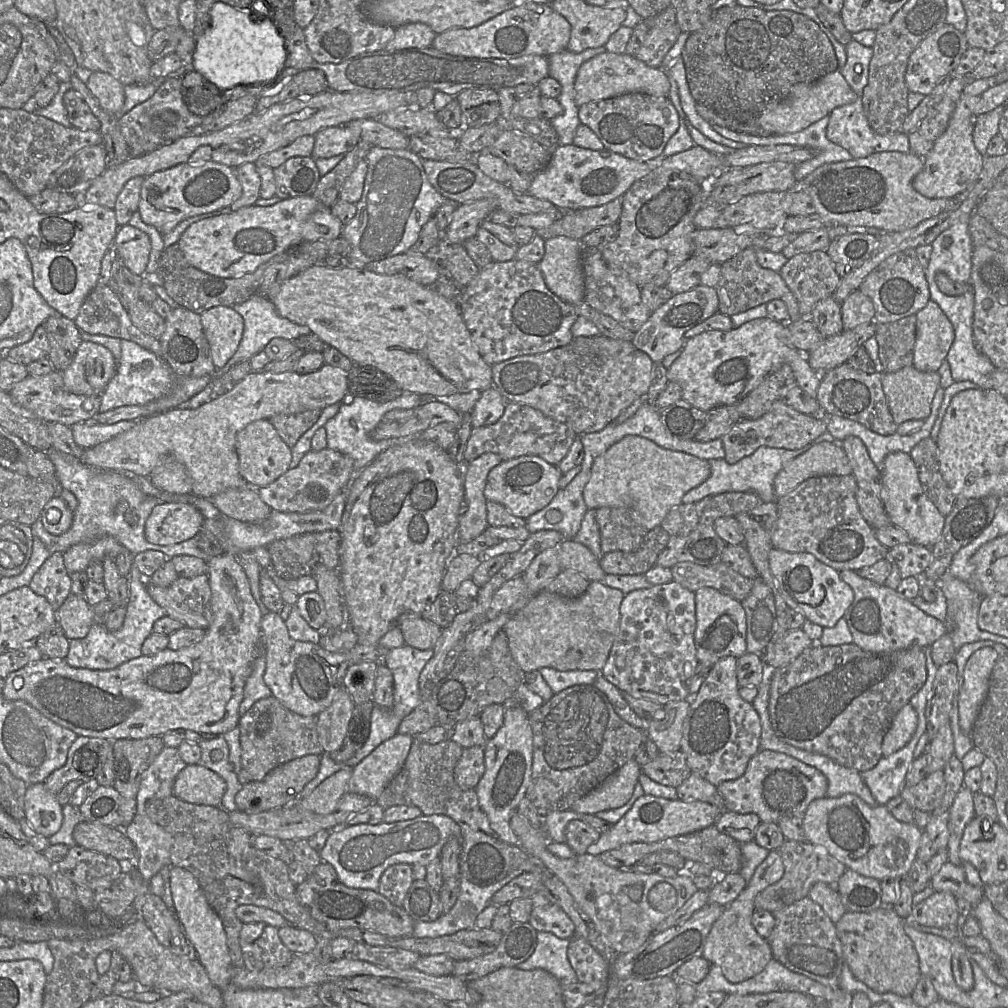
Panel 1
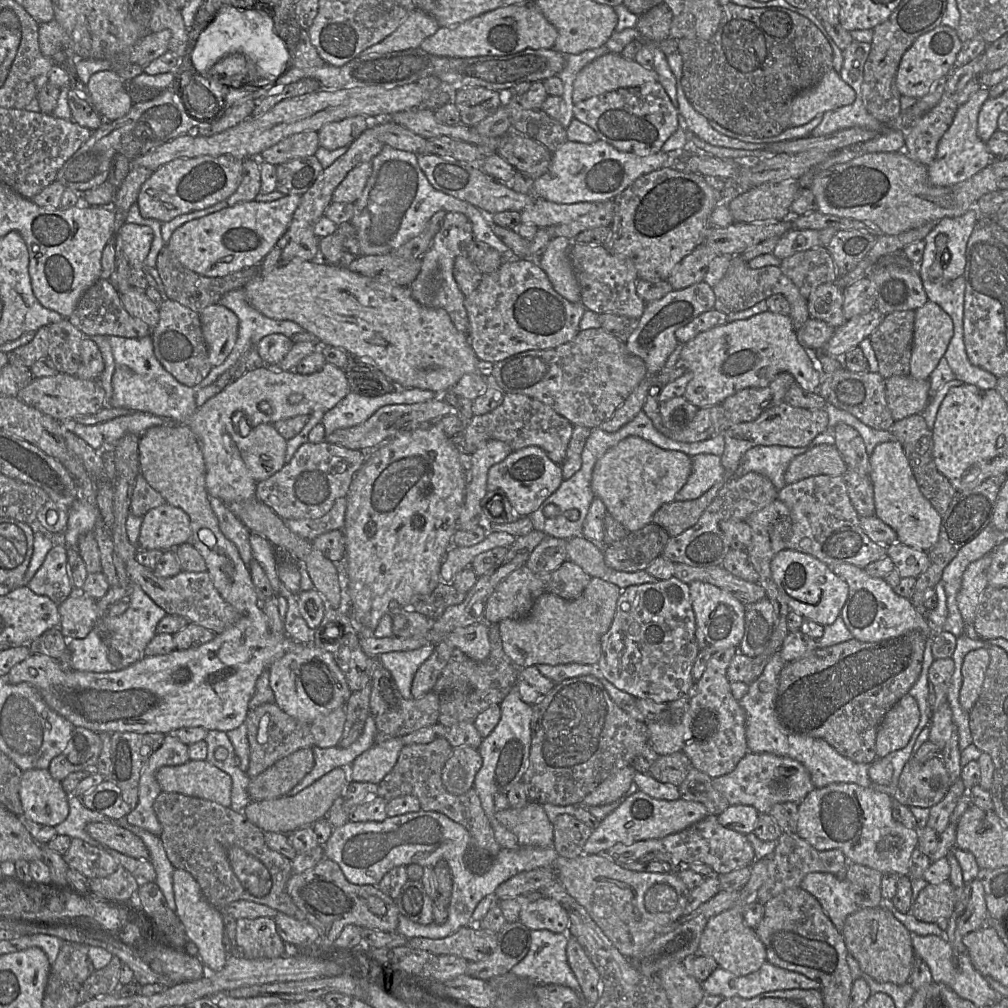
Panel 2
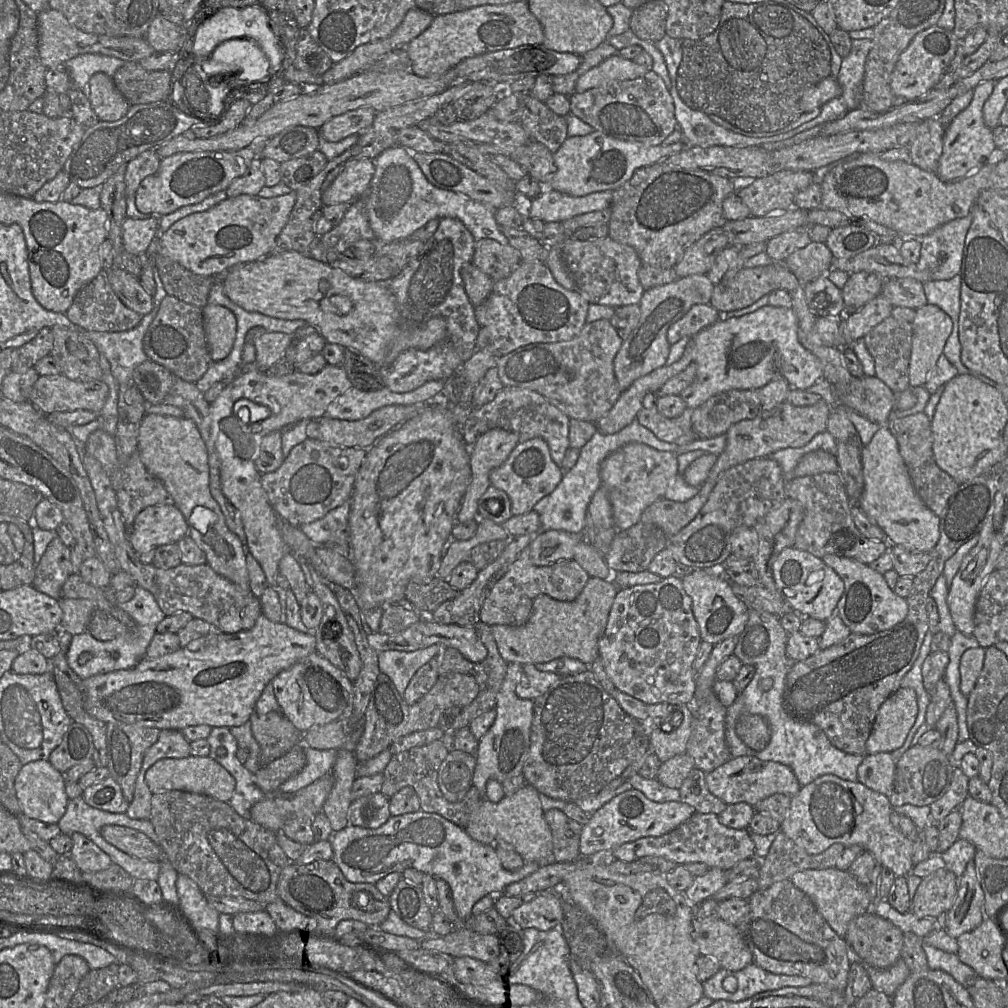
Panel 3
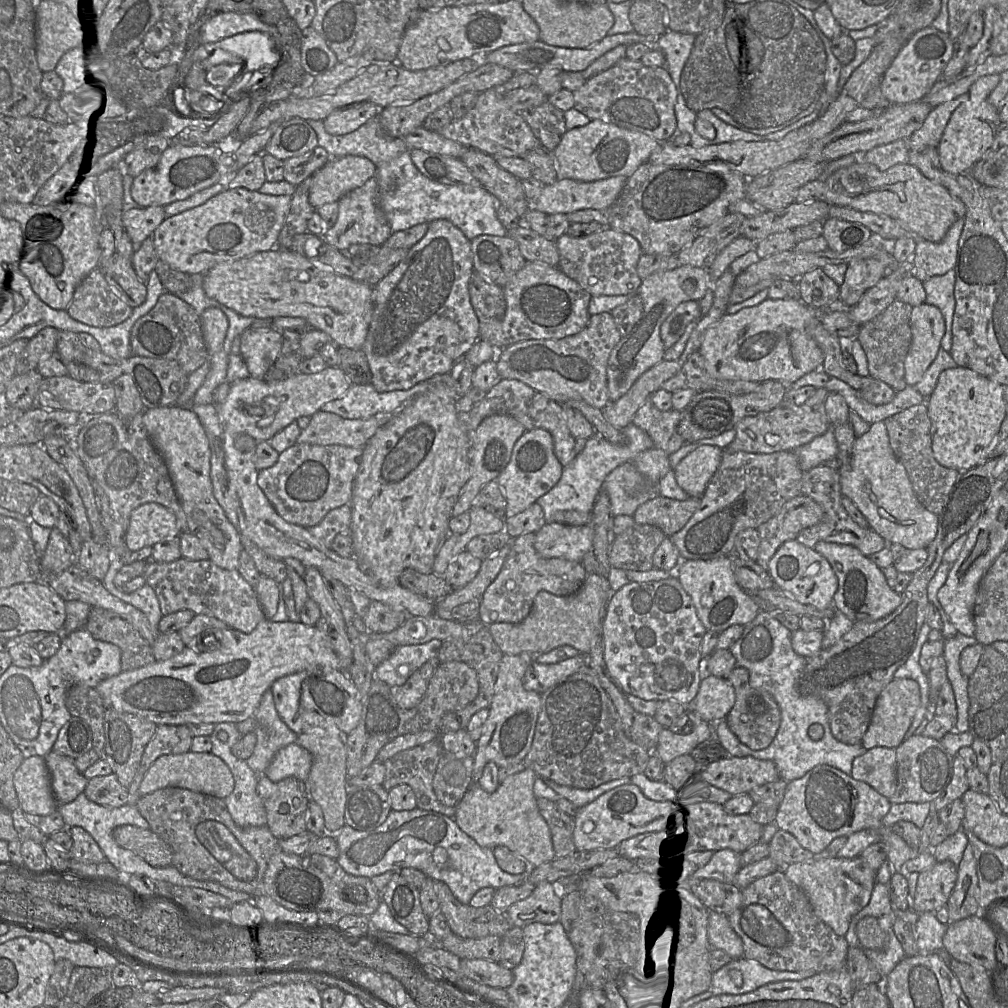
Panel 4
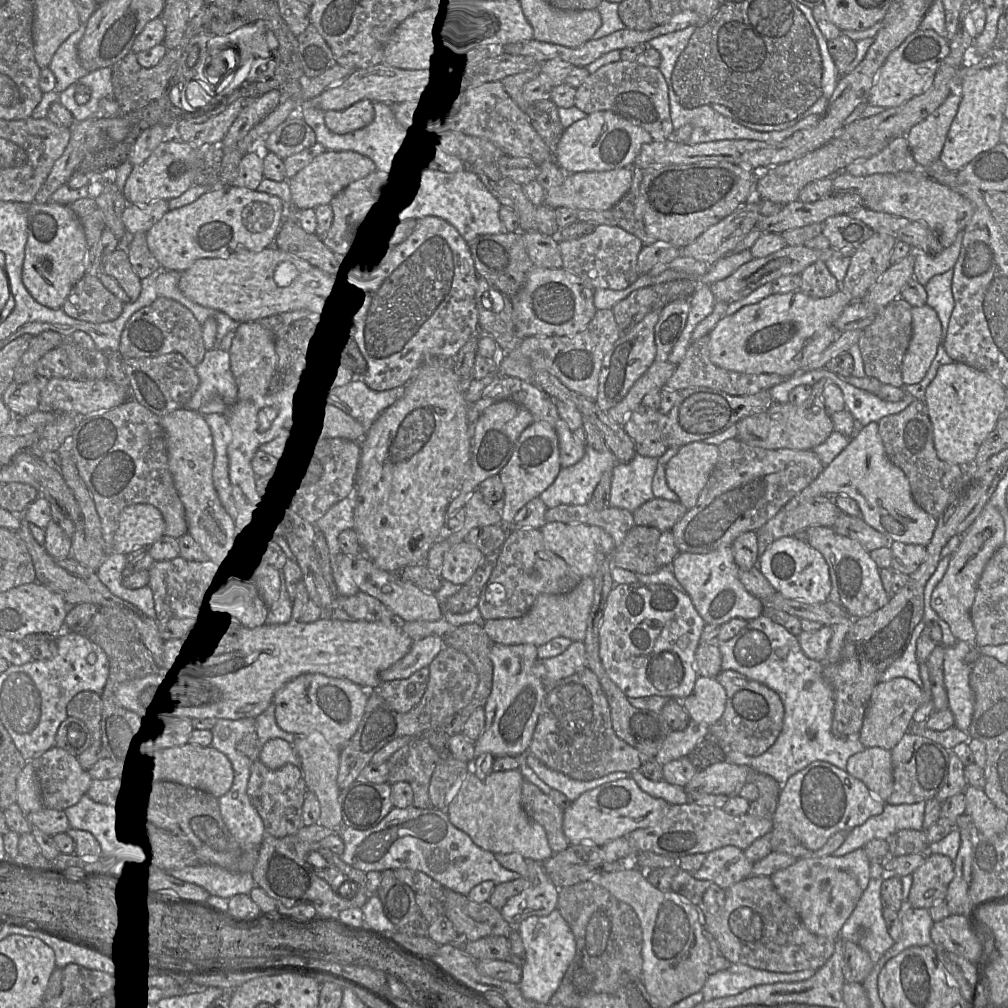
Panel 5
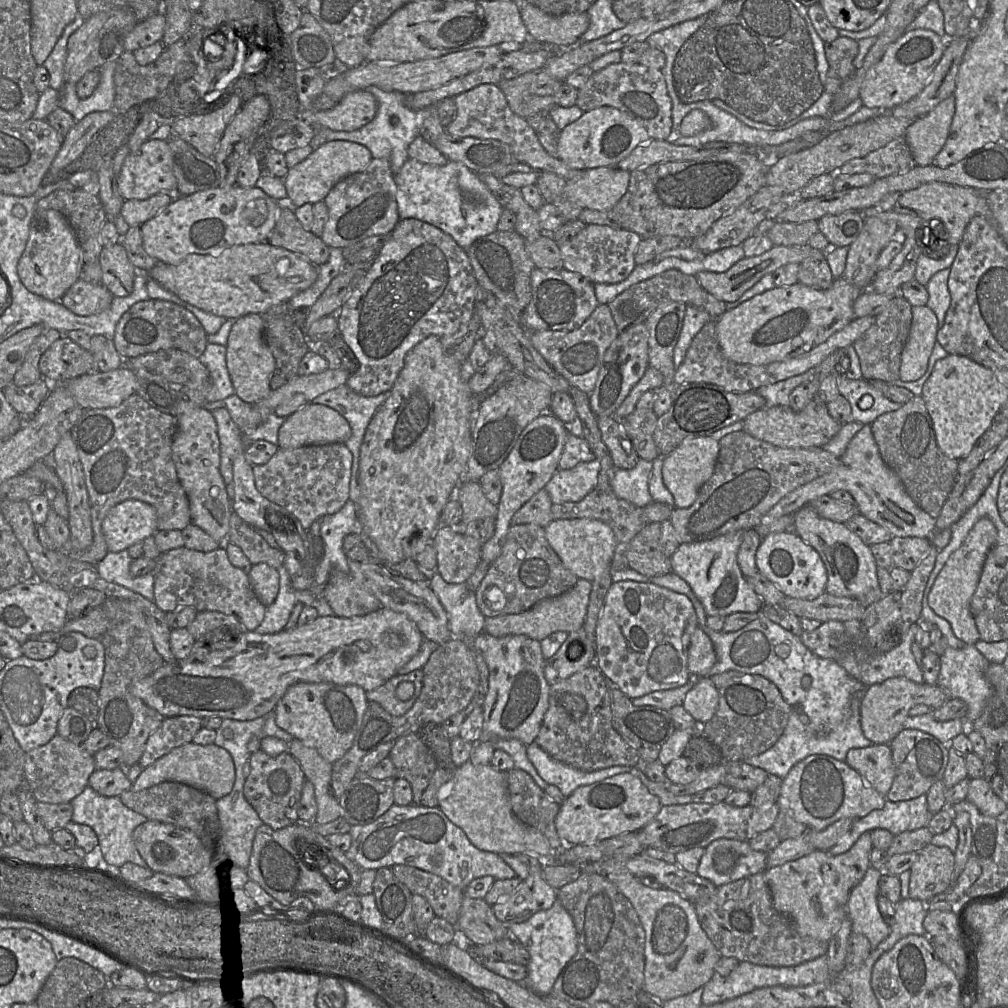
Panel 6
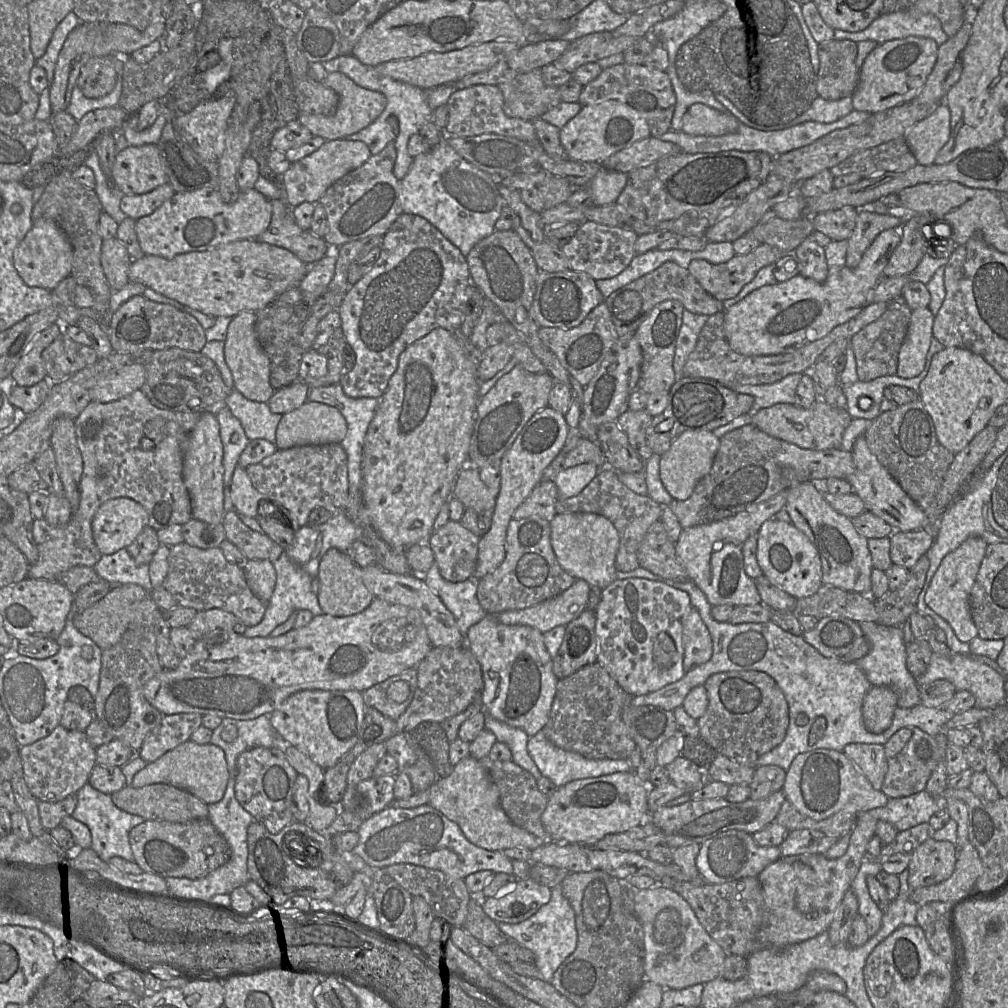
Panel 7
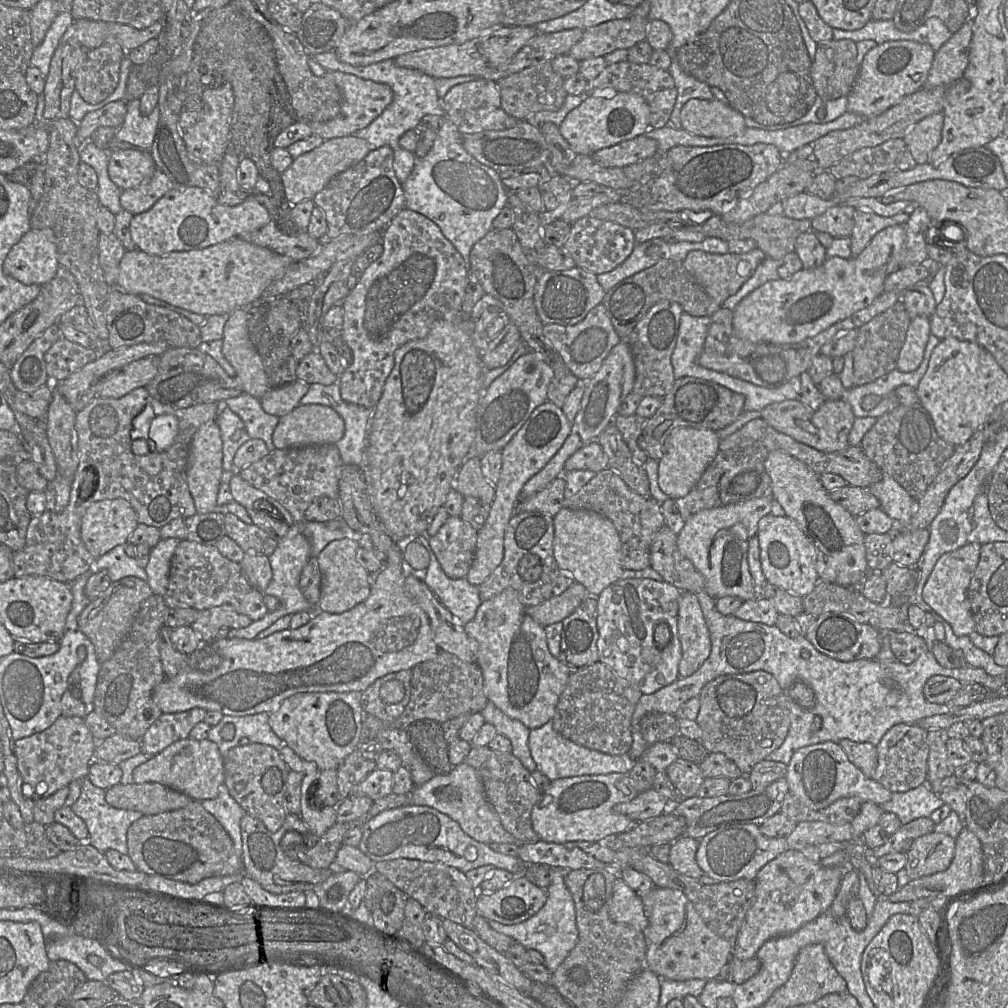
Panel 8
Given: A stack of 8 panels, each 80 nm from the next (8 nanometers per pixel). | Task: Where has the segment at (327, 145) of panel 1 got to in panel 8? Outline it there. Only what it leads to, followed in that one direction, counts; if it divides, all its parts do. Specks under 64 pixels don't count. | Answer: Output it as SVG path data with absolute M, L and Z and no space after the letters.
M328 72L324 77L333 81L342 93L342 104L339 114L330 121L311 123L312 134L324 140L350 136L355 132L368 127L392 102L392 89L382 83L365 80L352 74L342 72Z

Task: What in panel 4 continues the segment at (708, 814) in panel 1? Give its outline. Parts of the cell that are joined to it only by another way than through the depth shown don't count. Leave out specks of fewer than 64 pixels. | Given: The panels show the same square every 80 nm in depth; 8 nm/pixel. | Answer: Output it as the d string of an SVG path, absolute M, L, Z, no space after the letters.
M633 783L618 786L579 808L574 817L573 840L576 850L617 848L622 841L628 838L663 827L675 818L682 808L682 802L656 801L647 798Z

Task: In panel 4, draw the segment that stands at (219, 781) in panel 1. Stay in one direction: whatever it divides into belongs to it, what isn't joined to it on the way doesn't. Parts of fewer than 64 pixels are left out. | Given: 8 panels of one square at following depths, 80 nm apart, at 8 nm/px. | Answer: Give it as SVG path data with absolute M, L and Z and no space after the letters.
M190 750L182 754L159 756L146 772L139 793L144 796L158 789L179 787L224 799L233 791L234 785L233 774L221 758L211 752L198 753Z

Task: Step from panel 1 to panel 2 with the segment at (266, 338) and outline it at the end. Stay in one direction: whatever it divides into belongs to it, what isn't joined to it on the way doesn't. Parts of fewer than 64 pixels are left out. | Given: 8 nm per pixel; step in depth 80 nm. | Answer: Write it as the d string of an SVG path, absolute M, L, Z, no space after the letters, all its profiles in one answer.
M244 289L227 292L219 304L232 310L239 319L238 338L225 362L213 366L209 374L200 382L198 388L207 387L224 374L251 348L256 348L259 341L270 334L283 334L289 338L305 331L299 324L289 320L275 320L256 310L247 300Z

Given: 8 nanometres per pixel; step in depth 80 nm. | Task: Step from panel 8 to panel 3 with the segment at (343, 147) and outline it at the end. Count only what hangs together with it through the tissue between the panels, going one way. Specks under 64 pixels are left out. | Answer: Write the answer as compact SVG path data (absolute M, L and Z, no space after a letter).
M371 159L348 161L331 185L323 192L323 205L352 203L361 199L367 191L374 173L374 161Z

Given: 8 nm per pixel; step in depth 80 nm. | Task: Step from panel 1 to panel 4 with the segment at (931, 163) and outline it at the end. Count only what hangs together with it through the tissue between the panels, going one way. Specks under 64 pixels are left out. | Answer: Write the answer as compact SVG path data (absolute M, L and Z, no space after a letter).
M999 74L979 78L969 88L968 100L953 112L937 147L940 164L944 171L954 175L968 174L976 162L997 147L996 132L1001 123L999 108L991 105L988 97L999 81Z

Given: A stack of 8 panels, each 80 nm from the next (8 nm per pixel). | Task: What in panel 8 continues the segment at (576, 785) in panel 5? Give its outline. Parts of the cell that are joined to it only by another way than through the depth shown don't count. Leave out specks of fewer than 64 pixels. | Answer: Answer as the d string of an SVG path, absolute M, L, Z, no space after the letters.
M552 720L540 728L530 730L528 747L537 770L551 781L582 775L605 775L609 773L628 774L633 766L627 755L610 755L586 748L558 734Z

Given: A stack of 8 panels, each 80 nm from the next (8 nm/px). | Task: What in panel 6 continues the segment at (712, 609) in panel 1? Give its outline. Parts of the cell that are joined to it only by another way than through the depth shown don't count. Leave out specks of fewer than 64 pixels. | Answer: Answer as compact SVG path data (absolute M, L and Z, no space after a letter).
M735 532L701 542L681 543L671 557L672 571L689 584L707 616L727 617L734 612L760 612L764 606L737 561L742 536L743 532Z

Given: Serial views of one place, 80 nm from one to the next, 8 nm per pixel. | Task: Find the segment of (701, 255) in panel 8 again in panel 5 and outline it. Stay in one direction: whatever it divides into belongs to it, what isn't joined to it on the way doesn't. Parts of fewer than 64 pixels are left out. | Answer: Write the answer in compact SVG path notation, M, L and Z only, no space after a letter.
M785 246L782 249L763 258L753 258L751 261L740 266L729 277L717 281L710 285L710 289L716 301L726 303L741 300L760 286L772 282L775 279L786 275L801 275L801 273L811 264L817 261L826 262L830 258L850 256L851 252L839 251L838 249L829 248L826 250L817 250L799 246Z

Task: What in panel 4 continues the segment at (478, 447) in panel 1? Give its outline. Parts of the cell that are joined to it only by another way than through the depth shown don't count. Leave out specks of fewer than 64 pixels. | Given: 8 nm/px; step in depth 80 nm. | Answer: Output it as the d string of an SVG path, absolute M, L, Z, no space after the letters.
M499 379L473 409L466 413L458 413L458 419L462 428L468 433L472 433L486 417L494 414L513 417L523 425L526 431L537 428L548 431L553 439L555 456L563 468L577 456L574 451L575 438L570 434L567 427L564 405L555 402L523 382Z

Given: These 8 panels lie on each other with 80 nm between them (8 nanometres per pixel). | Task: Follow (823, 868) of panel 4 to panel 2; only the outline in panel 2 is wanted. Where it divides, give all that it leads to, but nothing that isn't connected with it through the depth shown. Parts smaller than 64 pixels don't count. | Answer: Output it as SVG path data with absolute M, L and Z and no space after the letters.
M809 873L799 887L815 897L839 932L842 931L846 918L859 909L852 898L848 882L838 879L835 874Z

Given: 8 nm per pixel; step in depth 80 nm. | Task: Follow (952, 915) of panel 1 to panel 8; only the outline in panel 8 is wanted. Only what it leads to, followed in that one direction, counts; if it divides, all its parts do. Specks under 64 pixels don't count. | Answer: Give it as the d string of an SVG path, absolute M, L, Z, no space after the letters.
M933 831L913 842L904 869L910 880L943 872L951 865L954 854L955 839Z

